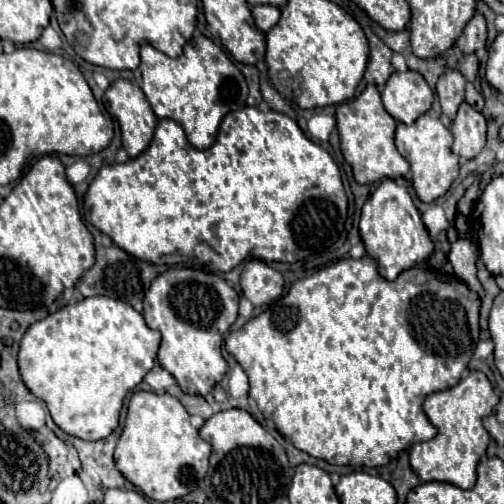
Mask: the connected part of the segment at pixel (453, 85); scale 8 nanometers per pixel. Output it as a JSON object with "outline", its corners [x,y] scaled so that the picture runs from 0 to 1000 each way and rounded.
{"outline":[[[895,139],[879,147],[867,163],[867,190],[879,214],[879,226],[899,242],[911,206],[923,194],[923,155],[915,155],[915,143]]]}

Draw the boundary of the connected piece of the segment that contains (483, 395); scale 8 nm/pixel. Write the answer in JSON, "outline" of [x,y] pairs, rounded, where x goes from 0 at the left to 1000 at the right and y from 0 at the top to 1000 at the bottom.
{"outline":[[[931,738],[907,766],[859,778],[847,786],[839,813],[855,841],[867,849],[867,865],[851,877],[819,881],[812,897],[812,921],[839,956],[891,956],[915,972],[931,972],[946,952],[950,909],[966,897],[970,857],[958,849],[958,829],[978,817],[990,790],[978,778],[974,758],[958,738]]]}

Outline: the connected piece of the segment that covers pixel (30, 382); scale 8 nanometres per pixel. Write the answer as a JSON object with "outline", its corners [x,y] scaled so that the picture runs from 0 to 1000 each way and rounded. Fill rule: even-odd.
{"outline":[[[181,587],[153,603],[125,607],[54,651],[38,690],[38,738],[58,778],[93,802],[109,841],[125,857],[161,873],[200,873],[232,849],[248,782],[304,730],[315,679],[319,659],[300,655],[284,627],[252,599],[212,587]]]}

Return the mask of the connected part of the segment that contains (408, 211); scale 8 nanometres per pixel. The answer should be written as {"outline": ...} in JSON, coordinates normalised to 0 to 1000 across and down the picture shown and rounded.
{"outline":[[[760,357],[728,393],[716,417],[712,460],[728,504],[748,516],[752,544],[768,556],[784,556],[800,536],[843,520],[859,500],[859,480],[831,417],[815,397],[815,385],[804,369],[784,365],[782,357]]]}

